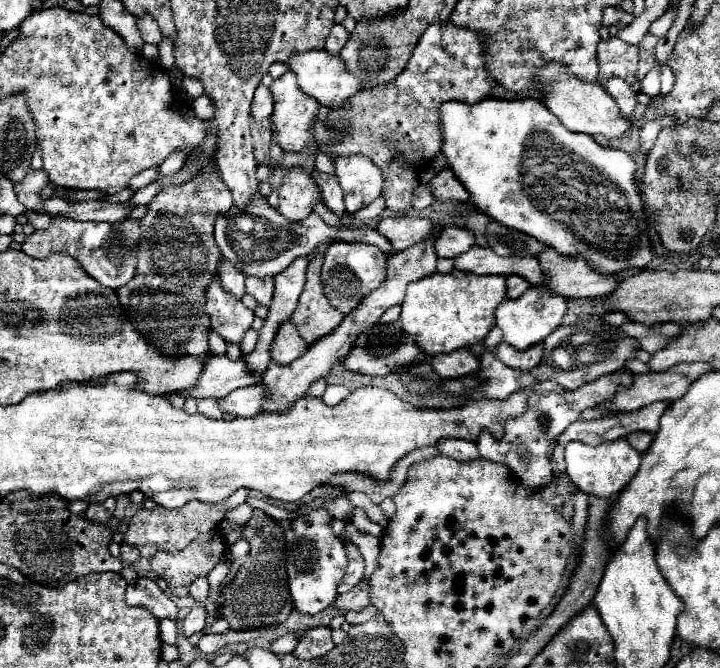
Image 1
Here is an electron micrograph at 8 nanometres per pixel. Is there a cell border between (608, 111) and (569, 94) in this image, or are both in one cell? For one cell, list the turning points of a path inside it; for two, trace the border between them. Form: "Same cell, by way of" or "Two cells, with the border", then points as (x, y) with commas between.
Same cell, by way of (588, 106)

